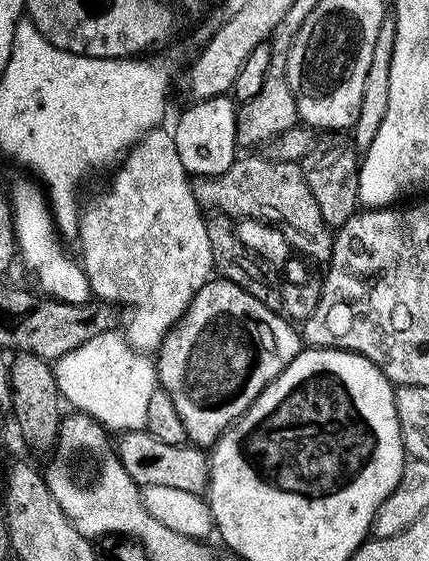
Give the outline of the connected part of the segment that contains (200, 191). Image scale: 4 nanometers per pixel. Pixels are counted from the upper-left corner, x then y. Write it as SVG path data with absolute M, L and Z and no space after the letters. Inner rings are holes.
M240 156L225 171L216 177L195 177L193 181L195 198L204 210L232 219L252 217L269 223L289 239L296 254L304 253L315 261L326 263L331 260L335 233L331 226L321 219L317 199L305 183L302 168L296 163L277 163L268 157ZM211 209L211 210L210 210Z

